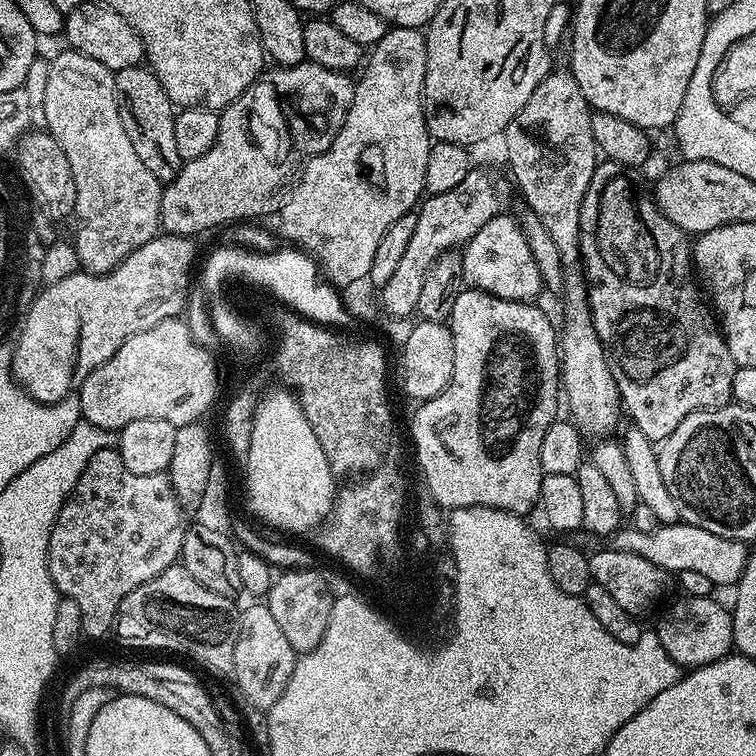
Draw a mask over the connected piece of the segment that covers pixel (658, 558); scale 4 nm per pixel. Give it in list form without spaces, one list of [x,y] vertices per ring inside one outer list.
[[[677,522],[660,524],[652,532],[643,532],[631,526],[621,527],[610,540],[611,547],[620,552],[638,554],[646,562],[654,562],[666,574],[678,574],[682,570],[695,570],[710,578],[713,586],[735,586],[740,582],[740,575],[748,561],[749,545],[742,540],[722,538],[722,534],[710,534],[702,526]]]

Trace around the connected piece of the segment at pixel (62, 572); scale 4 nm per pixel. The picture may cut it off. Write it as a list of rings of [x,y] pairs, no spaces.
[[[112,446],[101,448],[93,456],[76,489],[62,506],[48,543],[50,578],[61,597],[76,601],[80,607],[83,637],[102,638],[110,634],[122,598],[180,560],[186,527],[184,511],[185,505],[165,473],[134,474],[134,470],[126,470],[126,462],[122,462],[119,451]]]

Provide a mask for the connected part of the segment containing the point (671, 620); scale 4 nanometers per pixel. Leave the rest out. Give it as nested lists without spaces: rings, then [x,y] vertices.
[[[690,596],[680,600],[654,626],[656,637],[671,660],[681,668],[691,670],[729,655],[734,646],[731,611],[713,597]]]

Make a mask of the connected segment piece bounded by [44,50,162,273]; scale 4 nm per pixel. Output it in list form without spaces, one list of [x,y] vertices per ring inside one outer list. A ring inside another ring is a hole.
[[[75,50],[60,52],[44,80],[47,131],[66,154],[76,189],[74,243],[85,272],[108,272],[157,235],[162,182],[142,166],[118,114],[115,75]]]

